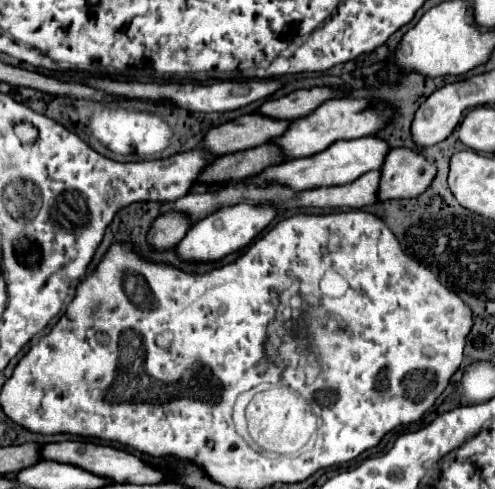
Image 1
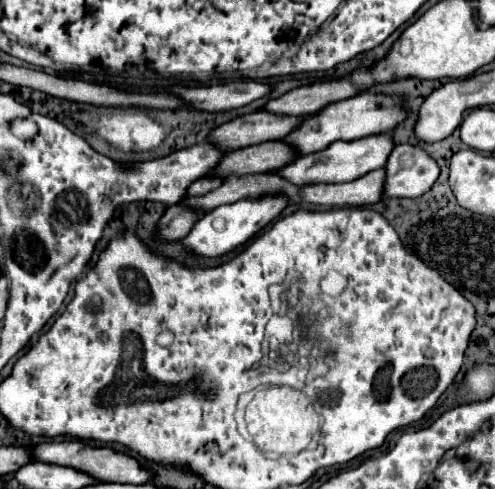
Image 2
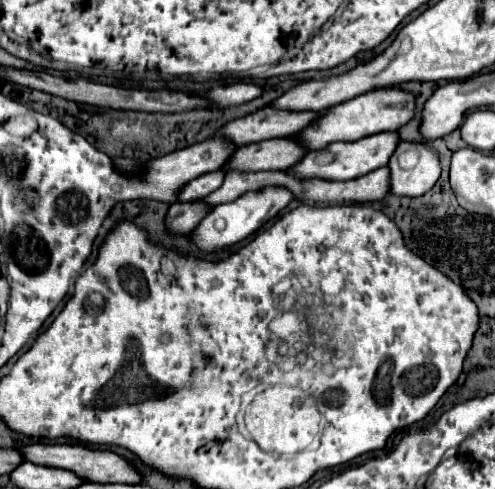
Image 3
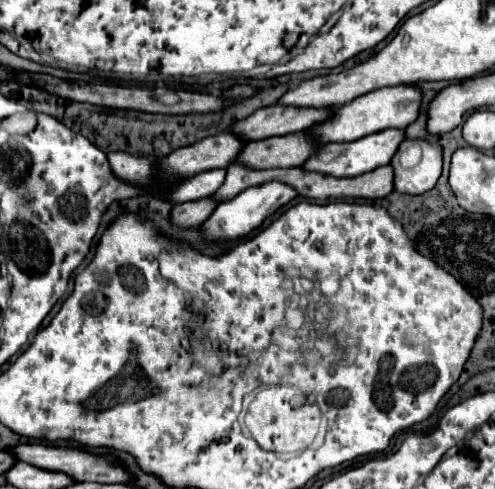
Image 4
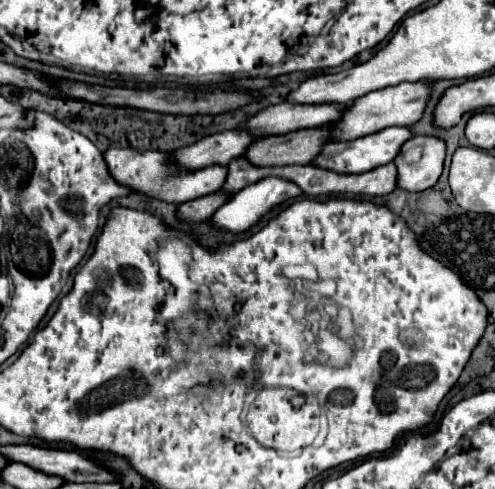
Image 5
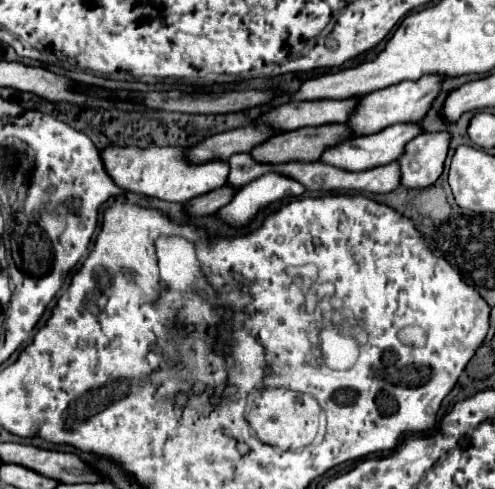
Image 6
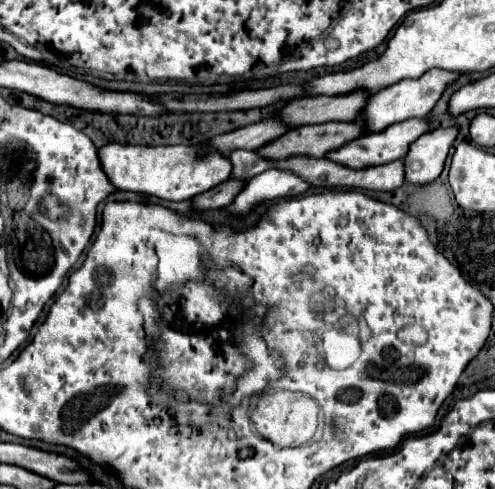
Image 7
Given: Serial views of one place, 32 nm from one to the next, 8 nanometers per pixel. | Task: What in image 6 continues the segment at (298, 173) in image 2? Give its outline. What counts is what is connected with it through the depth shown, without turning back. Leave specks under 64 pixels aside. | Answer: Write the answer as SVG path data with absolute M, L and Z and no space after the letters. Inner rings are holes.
M410 122L410 124L394 124L384 128L378 134L372 136L356 136L352 140L346 140L346 144L338 144L336 148L330 148L324 152L320 160L328 160L328 164L338 164L338 168L348 168L352 172L364 170L364 168L374 168L374 166L384 166L388 162L398 160L404 154L404 148L410 140L414 140L418 134L422 134L422 122Z

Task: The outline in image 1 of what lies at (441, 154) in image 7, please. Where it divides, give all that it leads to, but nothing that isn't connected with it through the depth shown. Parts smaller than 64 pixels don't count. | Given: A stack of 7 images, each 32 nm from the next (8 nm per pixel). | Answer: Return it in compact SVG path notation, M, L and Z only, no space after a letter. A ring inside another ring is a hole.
M392 148L382 166L378 200L416 198L426 192L436 178L436 166L418 148Z

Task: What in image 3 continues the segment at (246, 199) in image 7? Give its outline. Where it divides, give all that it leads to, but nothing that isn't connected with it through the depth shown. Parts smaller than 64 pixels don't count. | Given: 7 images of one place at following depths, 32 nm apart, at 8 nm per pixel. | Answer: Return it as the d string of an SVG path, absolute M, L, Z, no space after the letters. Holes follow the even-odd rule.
M266 186L262 190L250 190L250 192L242 194L240 198L236 198L234 202L220 204L220 206L212 208L212 212L196 226L194 244L204 252L214 252L218 248L226 248L240 240L246 240L250 234L254 234L258 228L262 228L264 222L268 222L282 208L286 208L292 198L294 198L294 194L284 186Z

